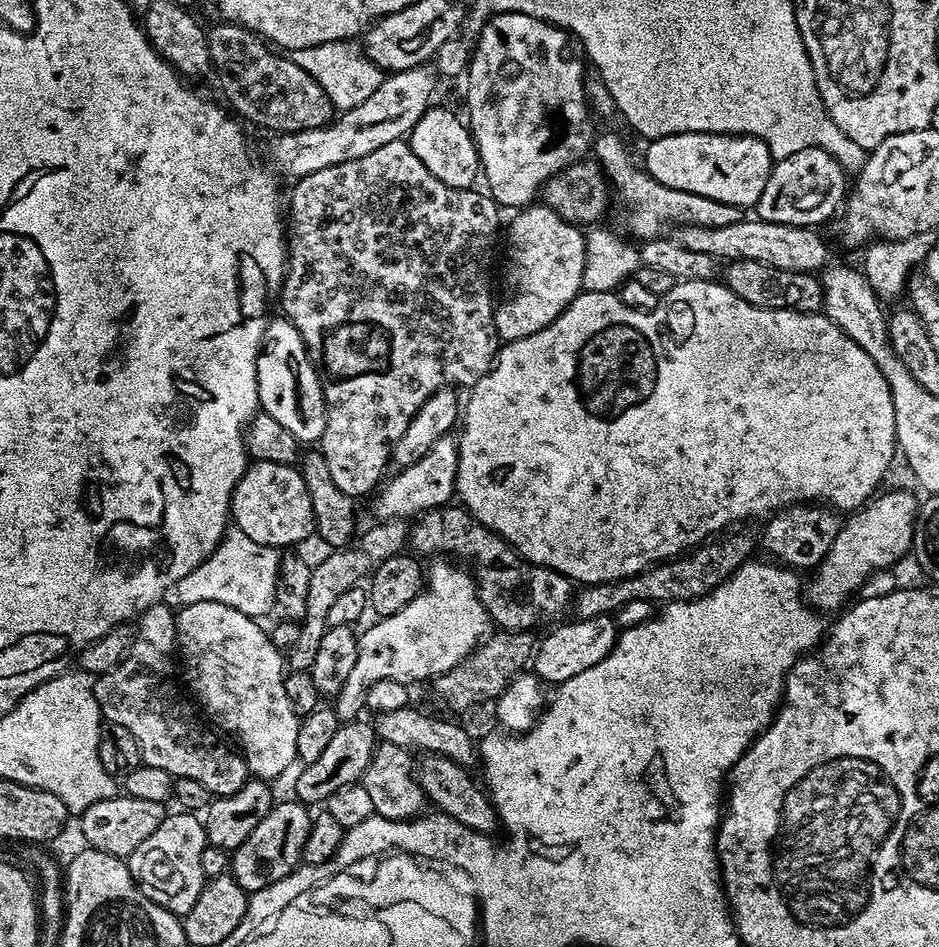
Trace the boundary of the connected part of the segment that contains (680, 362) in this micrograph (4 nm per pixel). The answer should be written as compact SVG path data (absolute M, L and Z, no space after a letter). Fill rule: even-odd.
M715 279L679 281L662 297L657 303L660 305L653 312L639 312L638 309L623 304L618 297L616 292L581 291L580 295L574 298L574 302L570 302L566 311L558 314L558 318L554 318L554 322L550 322L550 326L538 330L538 334L530 334L530 338L507 341L496 353L496 363L469 391L472 393L469 394L468 400L466 396L466 403L462 408L462 423L458 428L460 449L458 450L456 496L459 503L467 508L478 522L482 522L482 526L486 526L491 532L503 538L523 560L527 560L529 564L537 564L543 568L554 570L580 586L610 583L611 580L638 575L661 561L668 561L686 553L709 538L723 533L729 526L747 521L749 519L747 516L764 518L771 513L779 512L781 508L787 508L790 504L805 502L823 502L836 510L841 510L840 508L855 510L864 507L873 496L877 495L878 489L881 487L879 484L883 482L884 475L887 474L888 467L892 464L892 459L897 459L898 456L896 427L894 426L894 398L890 398L890 386L886 382L882 370L878 370L878 366L874 366L874 358L870 358L870 354L866 354L866 350L862 350L862 346L858 346L858 342L850 339L840 327L834 322L830 322L827 316L750 306L750 302L738 298L738 294L734 294L729 288L725 288L723 283L717 282Z

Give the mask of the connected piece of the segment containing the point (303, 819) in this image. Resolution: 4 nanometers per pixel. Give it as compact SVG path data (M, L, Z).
M295 798L284 800L281 804L280 801L273 803L266 818L262 818L262 822L258 822L258 826L254 826L250 838L246 838L246 842L242 842L242 846L238 846L230 853L230 874L236 879L238 886L242 886L244 892L251 894L262 890L301 867L302 850L306 846L306 838L312 833L314 827L314 816L308 812L311 811Z

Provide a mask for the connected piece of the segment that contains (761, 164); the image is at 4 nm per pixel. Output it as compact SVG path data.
M687 132L647 141L646 147L642 167L658 182L662 182L662 186L702 194L702 198L714 198L714 202L726 202L741 210L751 209L758 198L762 198L766 178L770 178L774 163L768 147L753 136Z

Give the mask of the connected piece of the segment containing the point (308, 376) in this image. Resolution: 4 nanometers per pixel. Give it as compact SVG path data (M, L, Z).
M285 318L269 319L262 350L256 359L256 377L263 415L274 418L282 430L290 430L301 445L315 445L326 430L328 404L324 401L320 376L308 357L304 333L296 329L291 321Z

